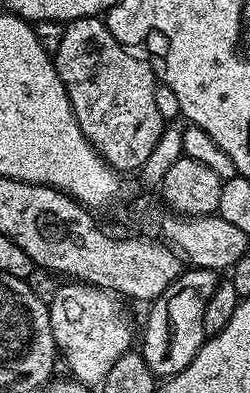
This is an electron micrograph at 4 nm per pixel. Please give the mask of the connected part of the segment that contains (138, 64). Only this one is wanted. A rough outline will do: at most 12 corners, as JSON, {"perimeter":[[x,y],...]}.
{"perimeter":[[96,16],[53,61],[83,135],[142,171],[165,125],[146,58]]}

